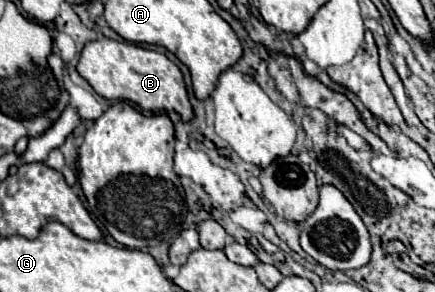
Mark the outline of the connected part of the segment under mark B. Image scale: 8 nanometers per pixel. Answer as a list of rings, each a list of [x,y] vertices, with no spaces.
[[[99,37],[87,43],[81,51],[77,71],[101,97],[109,101],[131,101],[147,113],[161,113],[163,109],[177,111],[183,121],[191,121],[195,117],[179,67],[159,51]]]

